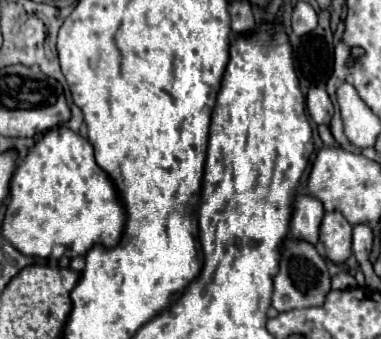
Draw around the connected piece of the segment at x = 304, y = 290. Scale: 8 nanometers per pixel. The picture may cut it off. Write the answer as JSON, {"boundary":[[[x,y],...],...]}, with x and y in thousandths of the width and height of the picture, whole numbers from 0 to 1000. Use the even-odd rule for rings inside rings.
{"boundary":[[[751,702],[735,732],[735,796],[719,814],[719,873],[714,903],[730,920],[756,920],[777,909],[835,909],[850,897],[861,861],[871,855],[871,814],[861,802],[856,767],[840,755],[824,720],[793,702]]]}

